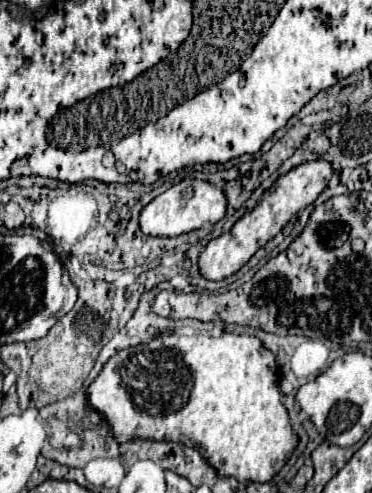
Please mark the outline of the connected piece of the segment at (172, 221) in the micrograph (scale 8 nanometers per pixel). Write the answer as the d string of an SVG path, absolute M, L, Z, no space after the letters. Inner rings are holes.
M184 178L182 182L174 184L164 194L148 202L140 212L138 224L146 236L180 236L202 228L202 224L206 222L216 224L220 218L224 218L224 214L226 214L226 196L222 196L222 190L204 180Z

